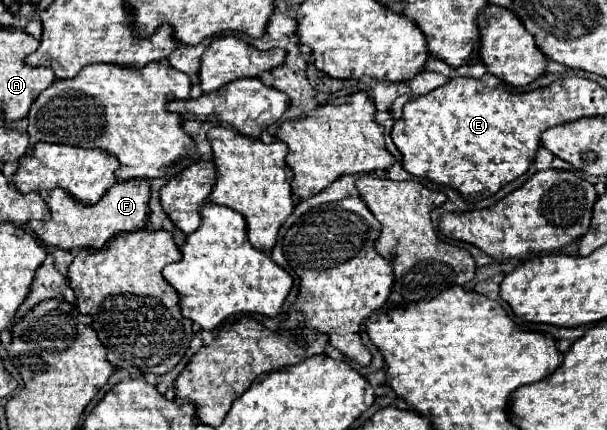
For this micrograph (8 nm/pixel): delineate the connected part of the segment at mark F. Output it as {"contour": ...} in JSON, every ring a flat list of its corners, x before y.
{"contour":[[129,179,115,183,95,205,83,205,81,201,75,201,69,193,63,189,49,191,49,209,51,219,49,221,29,221,23,225,23,229,33,229,33,233,47,245,73,251,79,247,89,249,103,249,109,239,113,239,119,231,137,231,147,227,149,219,149,183,147,179]]}

